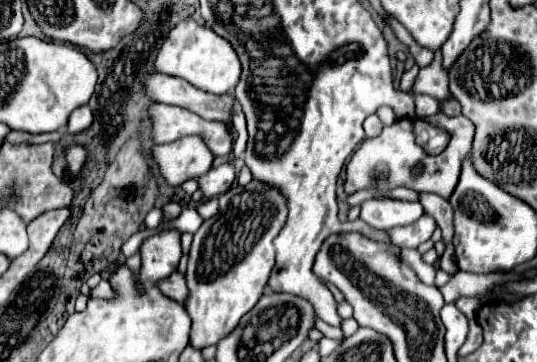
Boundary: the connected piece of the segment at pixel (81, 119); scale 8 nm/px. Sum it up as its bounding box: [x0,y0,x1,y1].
[67,105,93,135]

